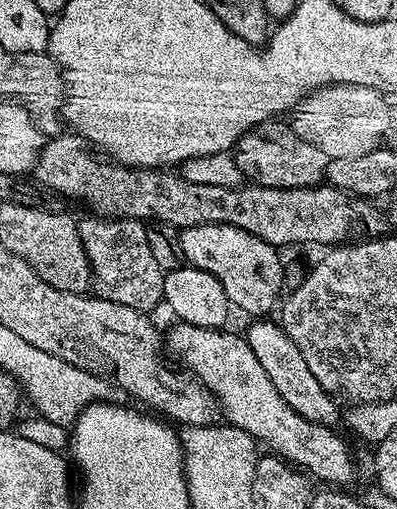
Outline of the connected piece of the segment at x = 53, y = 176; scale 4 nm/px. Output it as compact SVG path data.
M59 132L45 139L32 174L34 178L38 177L36 182L39 187L47 186L74 202L83 202L91 215L102 219L134 218L145 224L163 222L172 224L179 232L200 224L228 224L279 248L302 246L305 242L319 242L322 248L330 248L335 244L345 243L349 239L346 237L361 222L366 225L367 235L374 236L379 233L376 211L369 210L365 201L356 200L354 195L346 194L329 184L308 188L272 188L257 184L216 188L213 184L192 184L192 180L184 180L181 173L171 172L166 168L131 168L109 157L99 156L85 138L80 138L73 132Z

